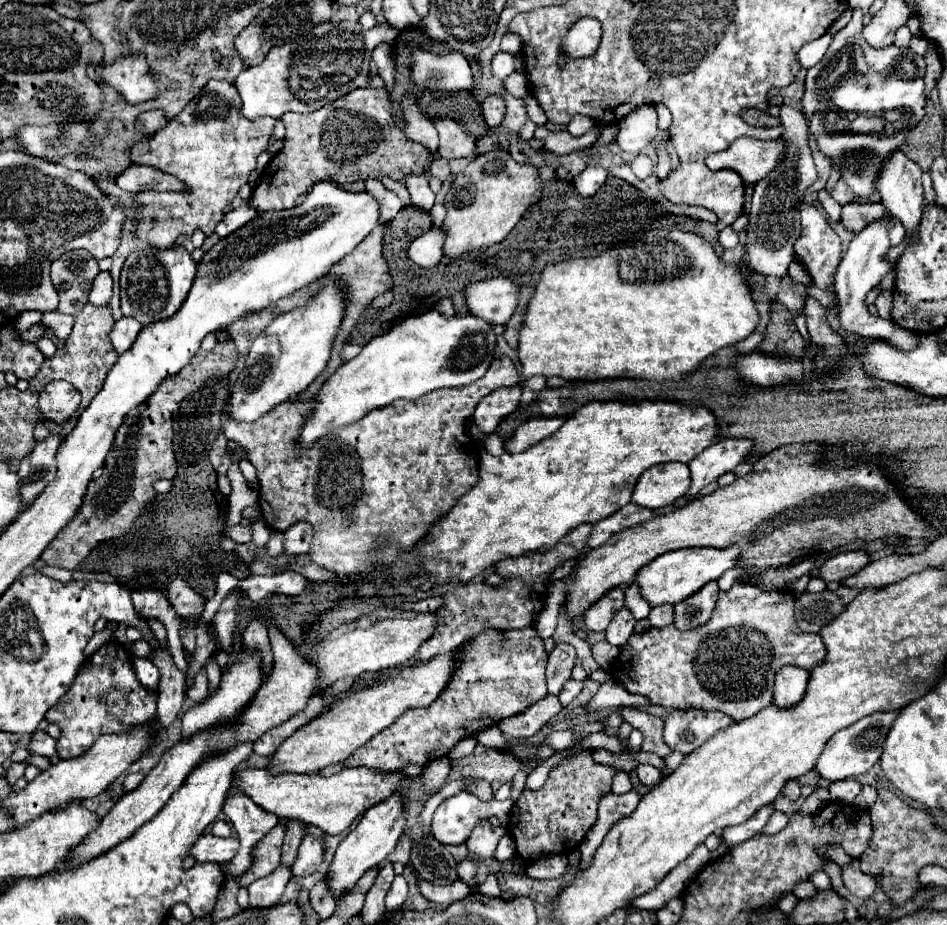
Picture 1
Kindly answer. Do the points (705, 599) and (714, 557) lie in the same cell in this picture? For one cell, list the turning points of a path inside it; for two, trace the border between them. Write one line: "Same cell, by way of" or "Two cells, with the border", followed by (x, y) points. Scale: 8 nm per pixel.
Two cells, with the border (674, 605), (679, 604), (682, 600), (687, 600), (690, 596), (696, 595), (696, 592), (699, 592), (705, 585), (708, 585), (709, 583), (716, 581)

